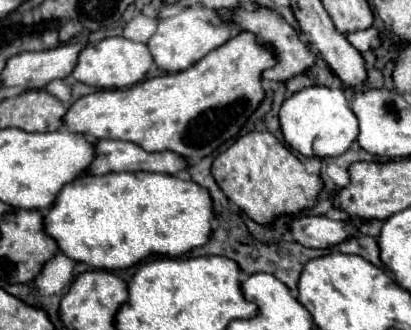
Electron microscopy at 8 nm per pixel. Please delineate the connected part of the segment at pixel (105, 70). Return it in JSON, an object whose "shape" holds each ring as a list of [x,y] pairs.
{"shape":[[[113,36],[113,38],[103,38],[101,42],[83,48],[71,76],[77,82],[83,82],[95,88],[127,88],[141,82],[151,64],[153,64],[153,58],[149,54],[147,44],[133,42],[123,36]]]}

